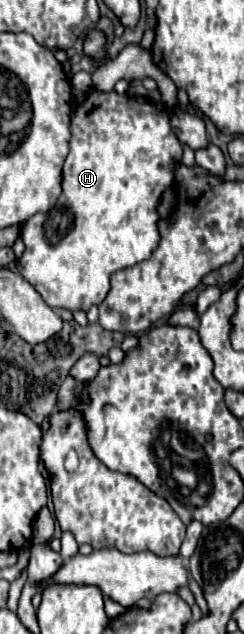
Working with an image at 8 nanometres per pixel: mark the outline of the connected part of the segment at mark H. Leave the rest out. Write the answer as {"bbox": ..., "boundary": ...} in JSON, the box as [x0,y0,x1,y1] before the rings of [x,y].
{"bbox":[16,90,182,310],"boundary":[[[92,90],[88,94],[88,98],[76,106],[74,114],[72,114],[72,140],[70,140],[70,152],[68,152],[68,158],[64,162],[64,170],[62,170],[62,194],[58,198],[58,202],[54,204],[54,208],[50,212],[38,212],[34,214],[32,218],[28,218],[26,224],[22,224],[22,240],[26,244],[26,250],[24,254],[16,260],[16,268],[18,272],[36,288],[36,292],[46,300],[48,306],[52,308],[66,308],[66,310],[90,310],[90,306],[98,306],[104,296],[108,294],[108,288],[110,288],[110,274],[118,272],[118,270],[124,270],[132,264],[138,264],[142,260],[146,260],[148,256],[152,256],[154,248],[158,246],[160,242],[160,234],[158,234],[158,212],[156,212],[156,206],[160,202],[160,196],[166,188],[170,188],[174,184],[174,160],[180,160],[182,158],[182,144],[180,140],[176,138],[176,134],[172,132],[170,124],[168,124],[168,116],[170,112],[164,108],[164,106],[158,106],[158,104],[140,104],[136,98],[128,96],[128,94],[116,94],[114,90],[112,92],[98,92],[98,90]]]}

